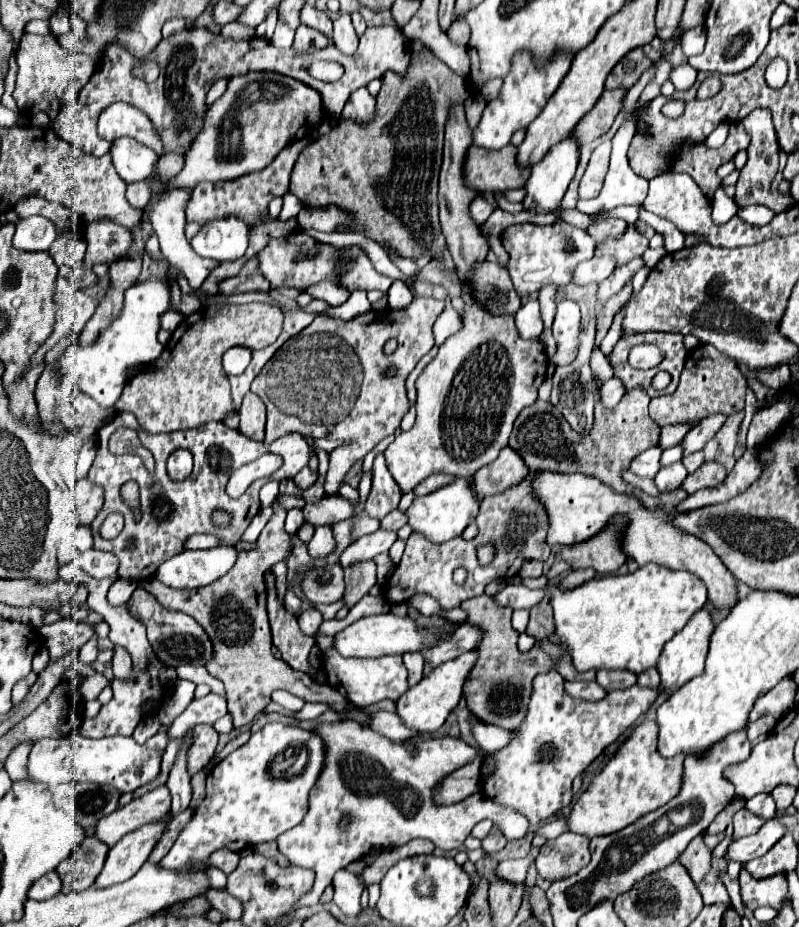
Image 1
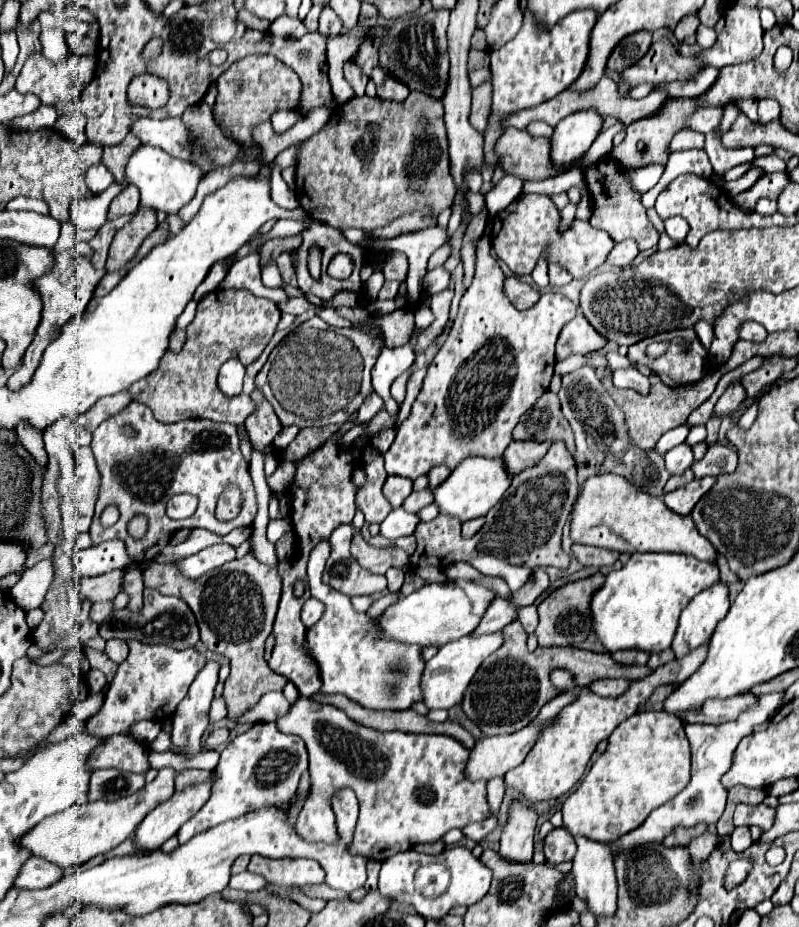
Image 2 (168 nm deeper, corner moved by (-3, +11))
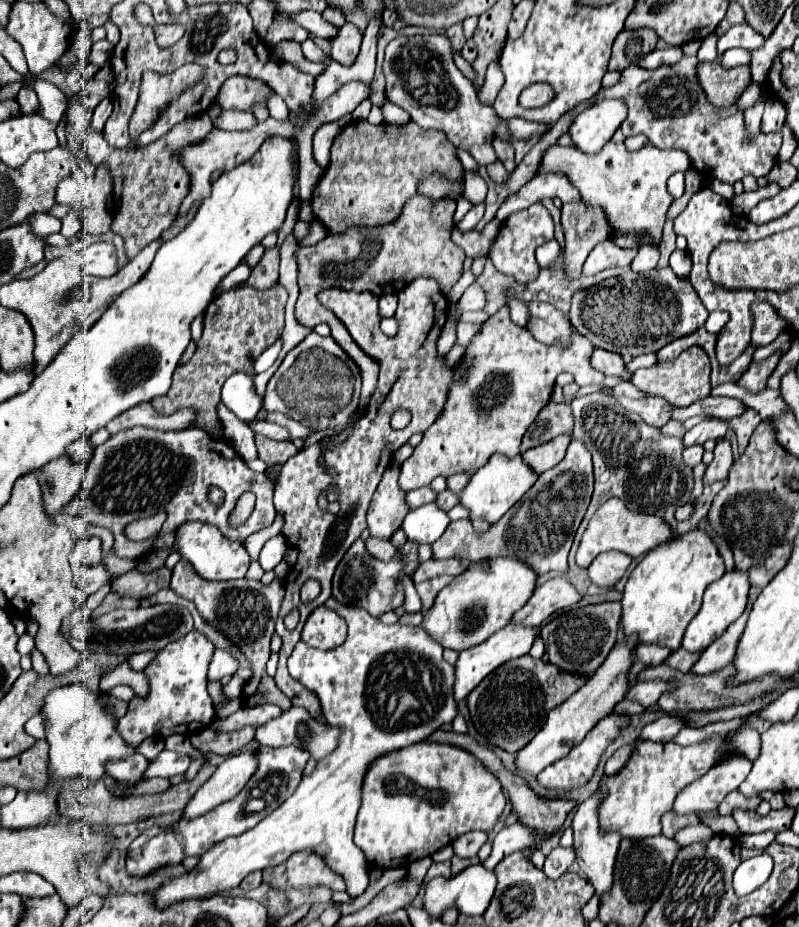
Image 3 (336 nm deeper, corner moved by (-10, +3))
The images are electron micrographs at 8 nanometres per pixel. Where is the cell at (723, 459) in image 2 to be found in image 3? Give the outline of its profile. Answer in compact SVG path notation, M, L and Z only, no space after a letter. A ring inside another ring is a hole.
M728 440L718 442L716 448L714 448L714 460L712 460L712 464L706 468L704 484L710 486L710 484L714 484L714 482L726 480L732 464L734 464L734 456L732 456L730 442L728 442Z

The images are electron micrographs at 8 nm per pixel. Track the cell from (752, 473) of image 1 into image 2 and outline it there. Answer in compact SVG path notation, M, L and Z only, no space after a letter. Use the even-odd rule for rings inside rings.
M695 478L687 486L667 492L663 500L665 500L667 508L671 508L673 512L689 514L693 510L693 506L699 502L699 498L713 486L713 482L715 482L715 478Z

